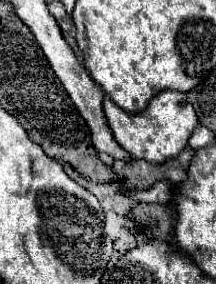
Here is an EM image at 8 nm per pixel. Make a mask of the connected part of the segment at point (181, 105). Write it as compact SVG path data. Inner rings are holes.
M162 91L158 93L144 111L140 113L124 113L110 97L104 97L104 113L108 117L108 125L116 137L116 141L132 153L134 159L144 159L150 163L164 163L170 157L176 157L178 151L186 147L186 141L194 127L198 125L198 117L194 107L186 101L186 95L180 91Z

